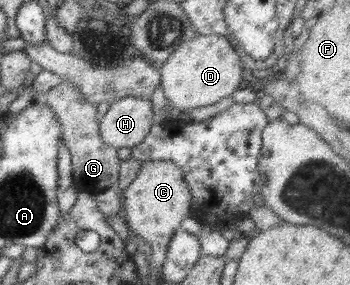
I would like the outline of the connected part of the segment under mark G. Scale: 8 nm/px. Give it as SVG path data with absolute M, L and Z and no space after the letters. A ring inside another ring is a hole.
M68 86L50 90L46 97L46 105L56 113L61 138L71 154L72 179L77 191L89 191L96 196L117 186L121 160L117 157L118 149L106 145L100 137L98 107L80 99L77 89Z

